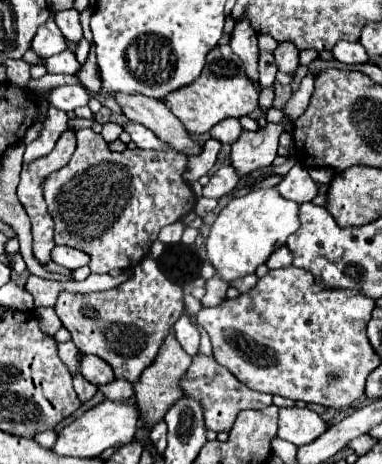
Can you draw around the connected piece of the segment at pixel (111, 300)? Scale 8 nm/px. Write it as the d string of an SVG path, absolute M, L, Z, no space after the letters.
M145 257L133 271L133 279L115 289L83 295L61 291L55 303L55 313L71 333L77 349L101 357L111 365L115 379L129 383L135 383L143 369L155 361L163 339L185 311L183 289L159 271L155 259Z

